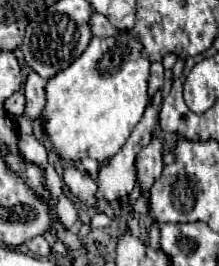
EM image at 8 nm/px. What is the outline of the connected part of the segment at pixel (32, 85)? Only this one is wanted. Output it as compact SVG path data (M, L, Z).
M30 71L28 79L26 79L26 111L24 111L24 117L28 119L34 119L38 123L44 123L44 99L46 99L46 81L36 75L34 71Z

